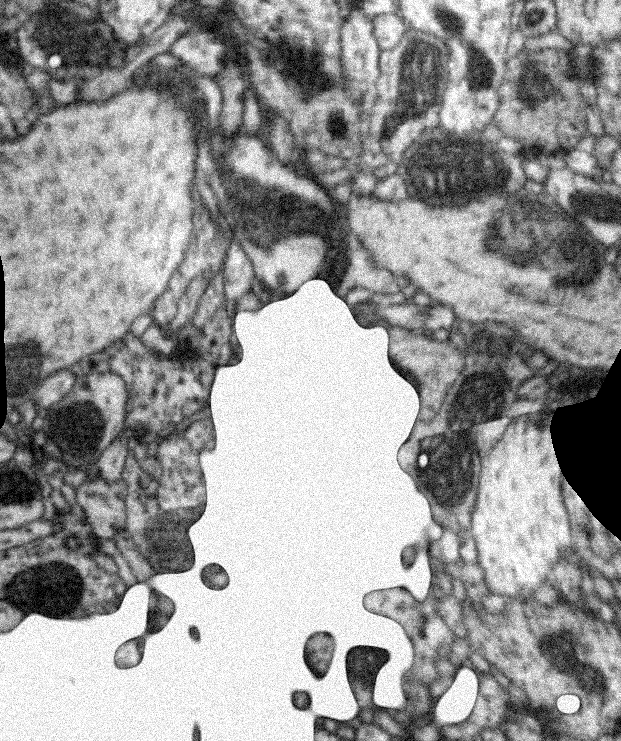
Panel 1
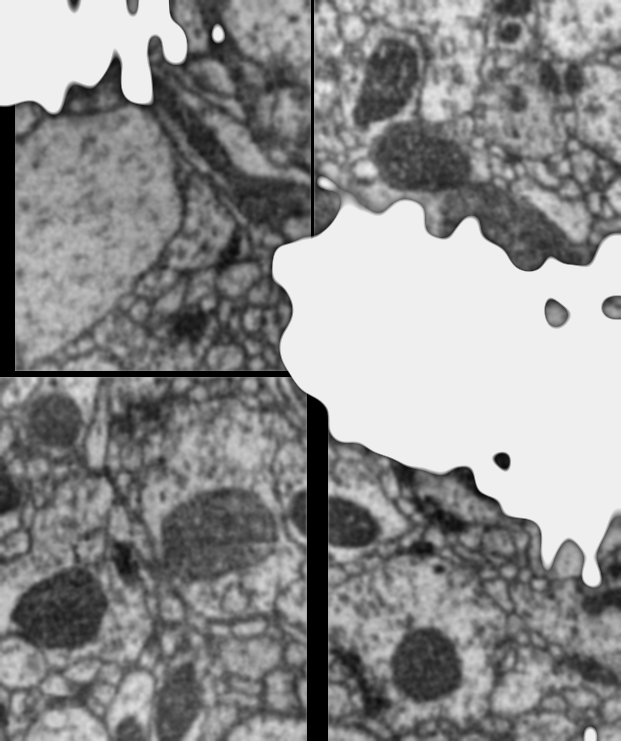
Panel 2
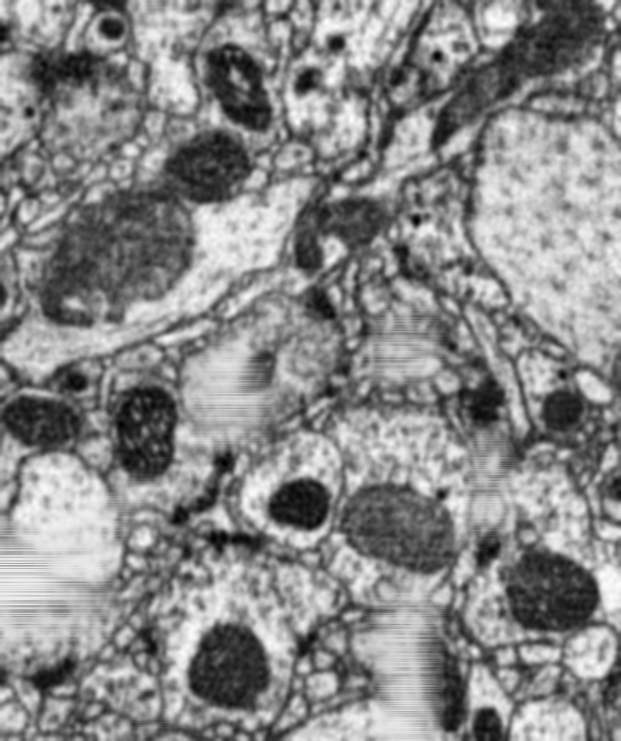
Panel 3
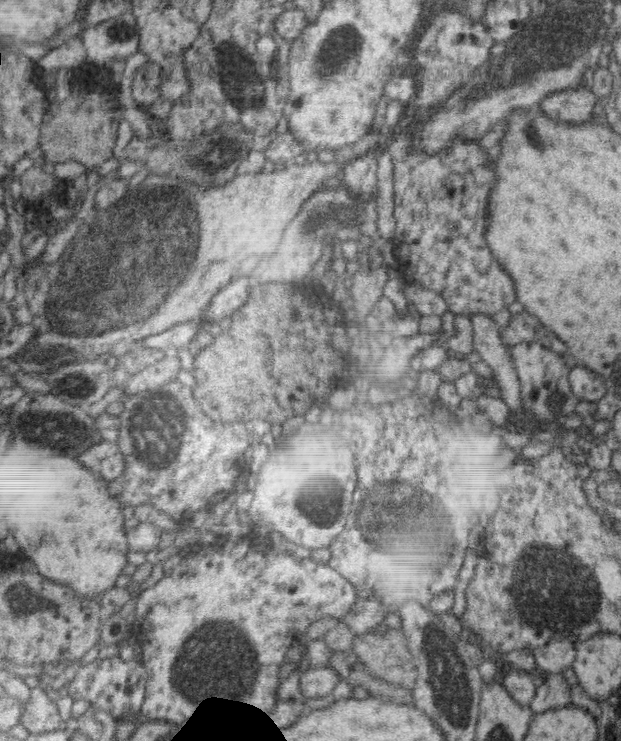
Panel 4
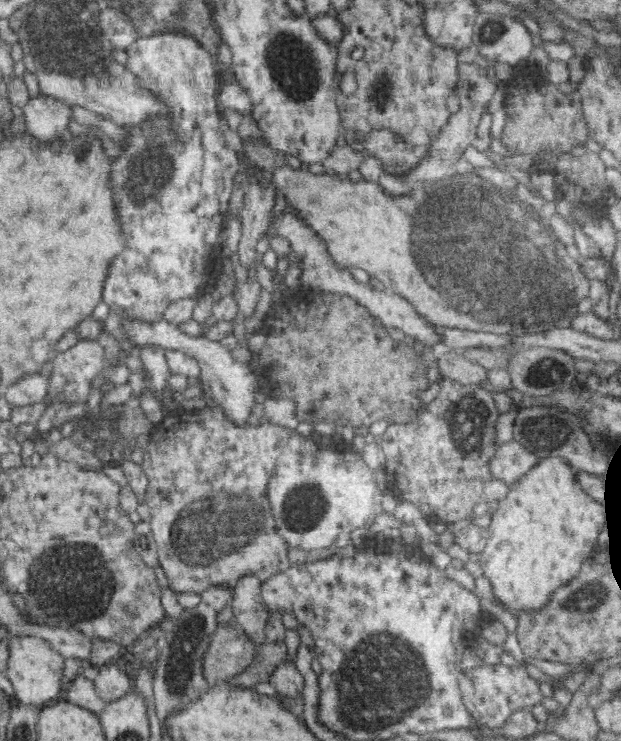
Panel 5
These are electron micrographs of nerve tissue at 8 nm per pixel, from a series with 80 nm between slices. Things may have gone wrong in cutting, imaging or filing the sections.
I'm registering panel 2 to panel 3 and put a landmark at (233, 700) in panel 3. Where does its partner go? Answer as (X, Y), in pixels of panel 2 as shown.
(420, 703)

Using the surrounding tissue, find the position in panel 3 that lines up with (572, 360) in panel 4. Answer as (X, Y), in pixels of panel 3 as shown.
(575, 363)

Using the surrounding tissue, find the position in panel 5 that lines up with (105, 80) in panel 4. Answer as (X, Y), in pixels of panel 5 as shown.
(515, 76)

